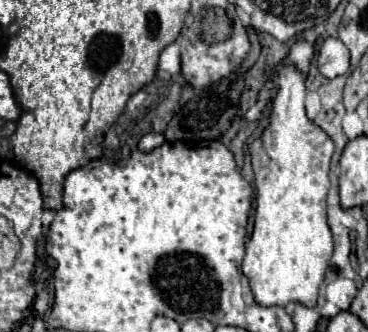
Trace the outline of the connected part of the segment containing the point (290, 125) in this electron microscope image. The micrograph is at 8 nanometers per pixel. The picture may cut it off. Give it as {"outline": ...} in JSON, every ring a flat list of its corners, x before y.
{"outline":[[284,67,276,81,278,91,272,99,270,123,250,145,256,213,254,231,246,243,242,273,248,277,256,301,264,307,284,307,288,301,314,307,334,253,332,231,326,223,328,171,334,141,304,111,306,87,302,73,294,67]]}

